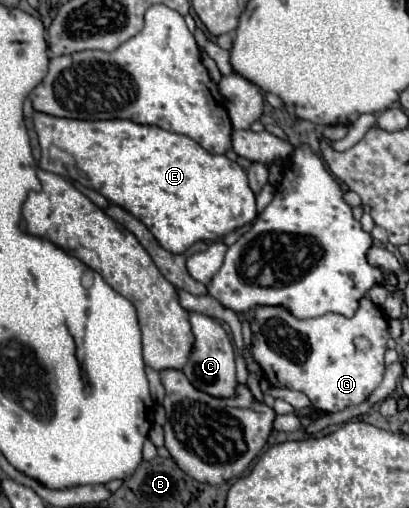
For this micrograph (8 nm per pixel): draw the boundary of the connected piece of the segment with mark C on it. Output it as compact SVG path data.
M189 312L189 320L191 320L191 330L195 336L193 342L193 350L189 354L187 364L183 366L185 376L189 378L189 382L211 394L217 398L231 398L235 396L235 386L237 386L237 378L235 378L235 354L233 354L233 346L229 342L227 332L219 326L219 322L215 322L213 318L199 314L199 312Z

